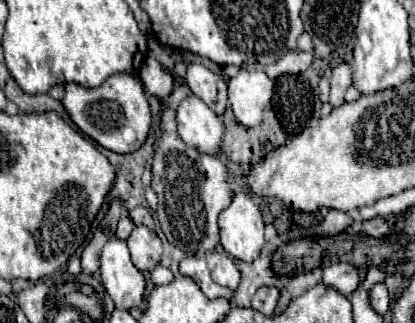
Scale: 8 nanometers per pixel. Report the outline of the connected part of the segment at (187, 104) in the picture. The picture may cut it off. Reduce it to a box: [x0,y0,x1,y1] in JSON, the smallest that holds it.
[176,94,224,154]

